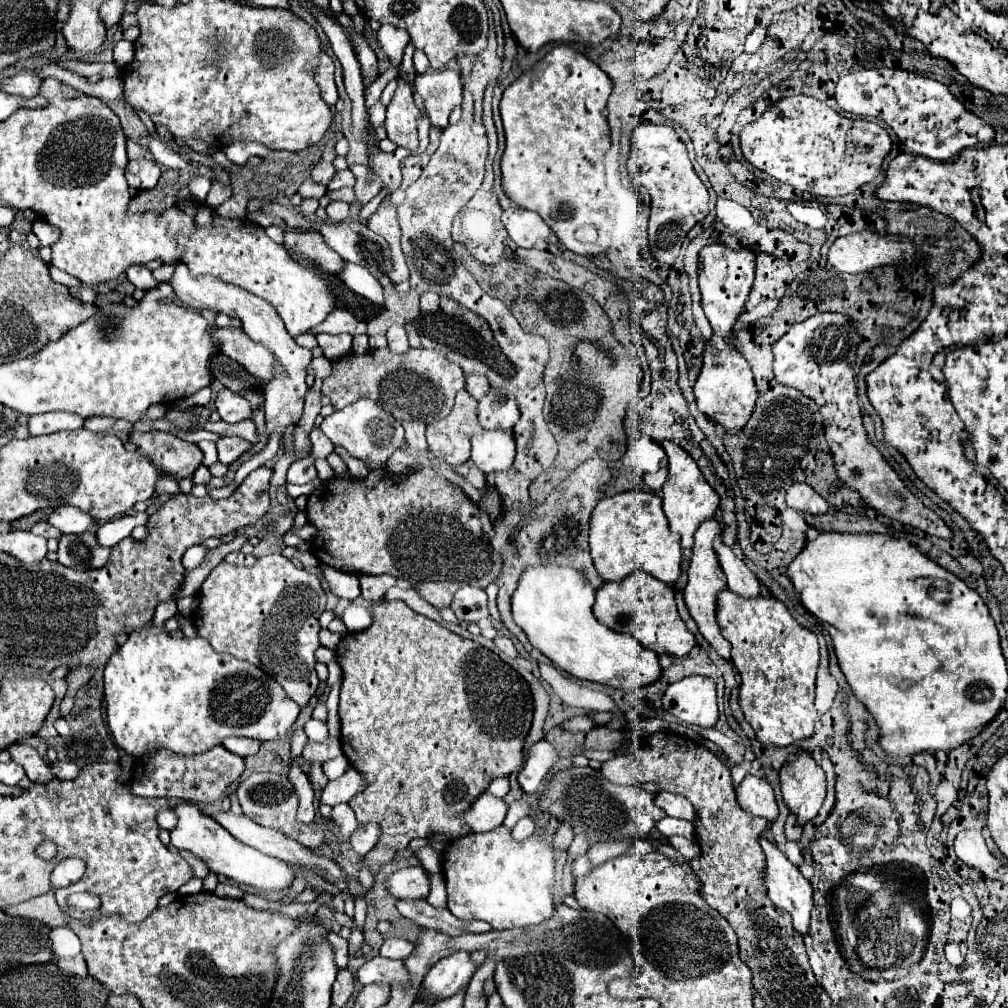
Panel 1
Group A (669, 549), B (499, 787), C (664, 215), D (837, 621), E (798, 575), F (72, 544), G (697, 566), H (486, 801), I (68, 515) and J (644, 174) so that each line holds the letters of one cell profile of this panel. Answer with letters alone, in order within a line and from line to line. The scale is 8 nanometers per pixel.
A
B
C J
D E
F
G
H
I

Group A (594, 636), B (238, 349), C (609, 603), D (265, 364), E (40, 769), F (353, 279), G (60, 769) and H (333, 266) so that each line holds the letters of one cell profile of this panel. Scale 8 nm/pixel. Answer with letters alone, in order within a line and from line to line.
A
B D
C
E
F
G
H

